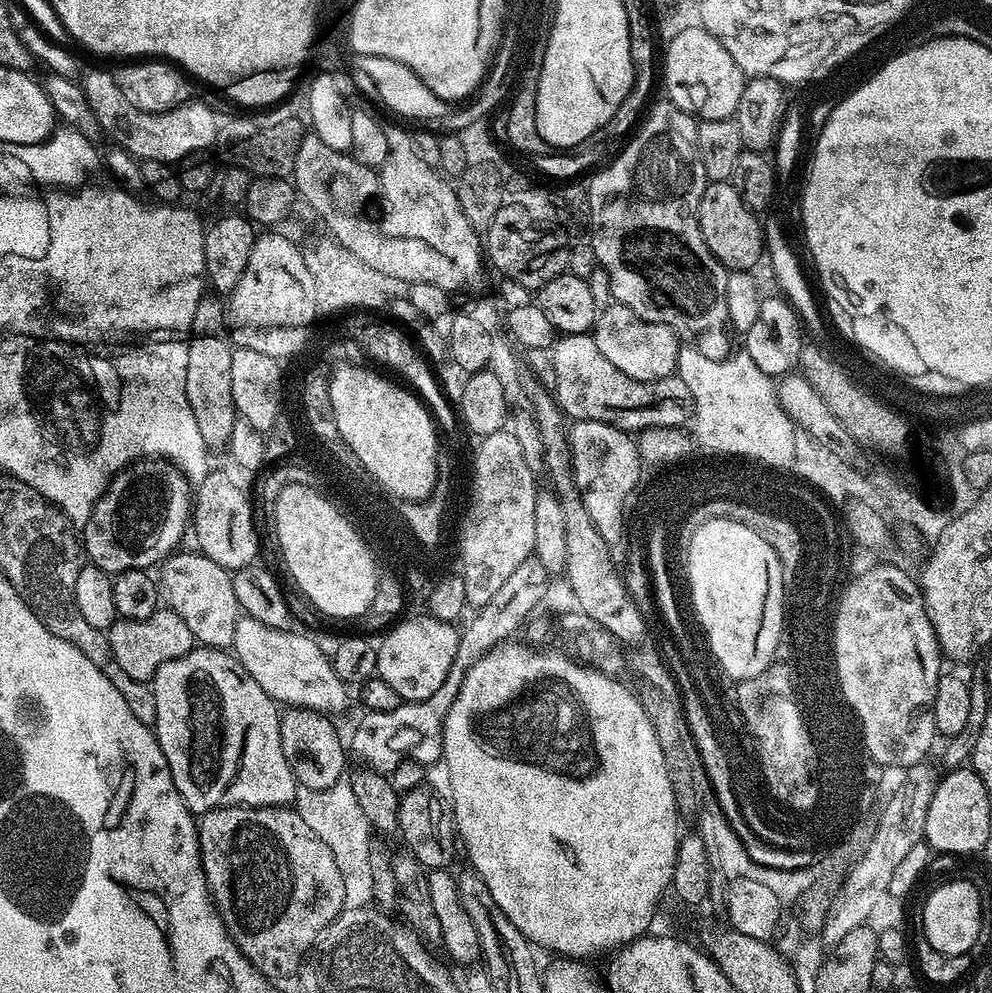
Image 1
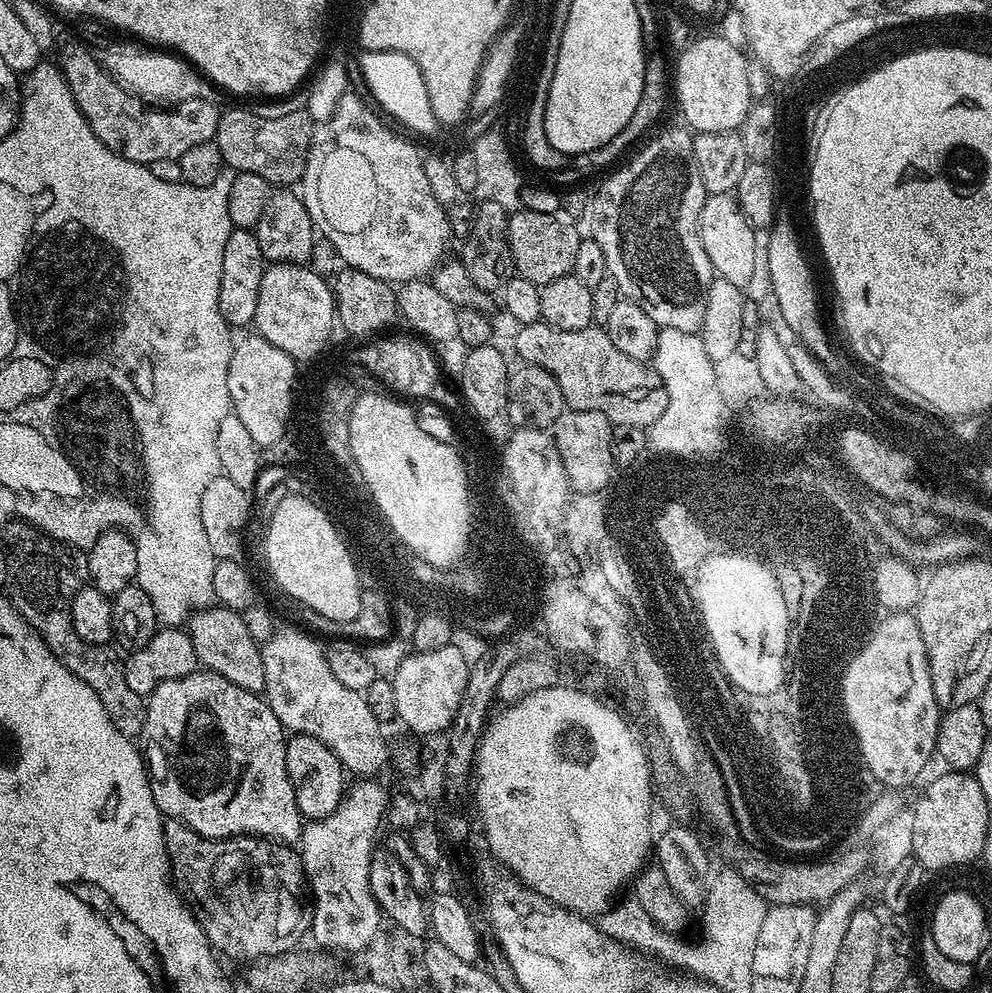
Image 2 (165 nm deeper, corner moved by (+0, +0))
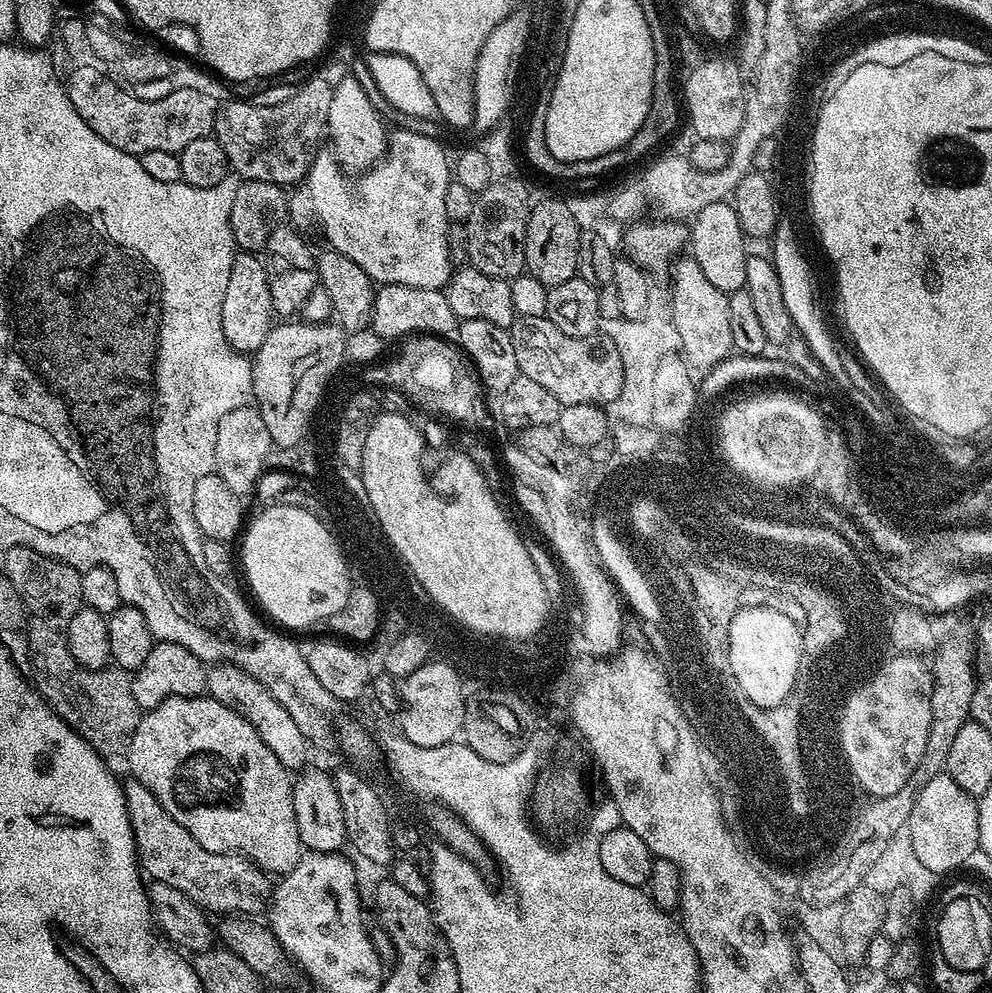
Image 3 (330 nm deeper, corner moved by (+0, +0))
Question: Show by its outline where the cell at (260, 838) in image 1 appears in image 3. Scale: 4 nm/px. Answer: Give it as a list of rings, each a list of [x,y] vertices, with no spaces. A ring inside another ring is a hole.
[[[131,778],[122,784],[126,798],[126,810],[132,827],[132,837],[136,843],[136,858],[143,875],[149,881],[166,882],[174,890],[182,890],[199,908],[209,914],[239,914],[255,917],[269,907],[274,884],[269,873],[246,857],[231,852],[211,852],[206,850],[142,786],[142,782]]]

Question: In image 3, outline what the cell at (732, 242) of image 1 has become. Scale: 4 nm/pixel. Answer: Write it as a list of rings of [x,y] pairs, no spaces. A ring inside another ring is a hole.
[[[727,199],[711,202],[702,210],[698,210],[690,220],[690,256],[702,266],[702,274],[706,274],[718,290],[729,294],[737,292],[746,282],[746,262],[750,249],[746,245],[746,237],[738,222],[738,214],[732,209]]]

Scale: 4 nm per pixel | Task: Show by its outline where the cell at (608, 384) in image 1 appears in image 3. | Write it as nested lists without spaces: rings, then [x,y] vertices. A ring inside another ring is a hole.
[[[517,316],[510,329],[514,358],[518,358],[520,375],[546,386],[554,398],[565,404],[599,404],[608,406],[623,387],[624,368],[617,349],[599,337],[570,338],[554,326],[547,316]]]

